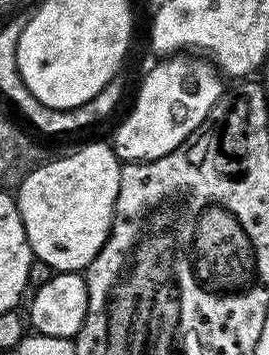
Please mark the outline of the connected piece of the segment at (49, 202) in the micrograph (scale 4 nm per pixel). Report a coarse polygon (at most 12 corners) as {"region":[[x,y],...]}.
{"region":[[110,142],[40,162],[17,188],[32,256],[79,273],[105,245]]}

